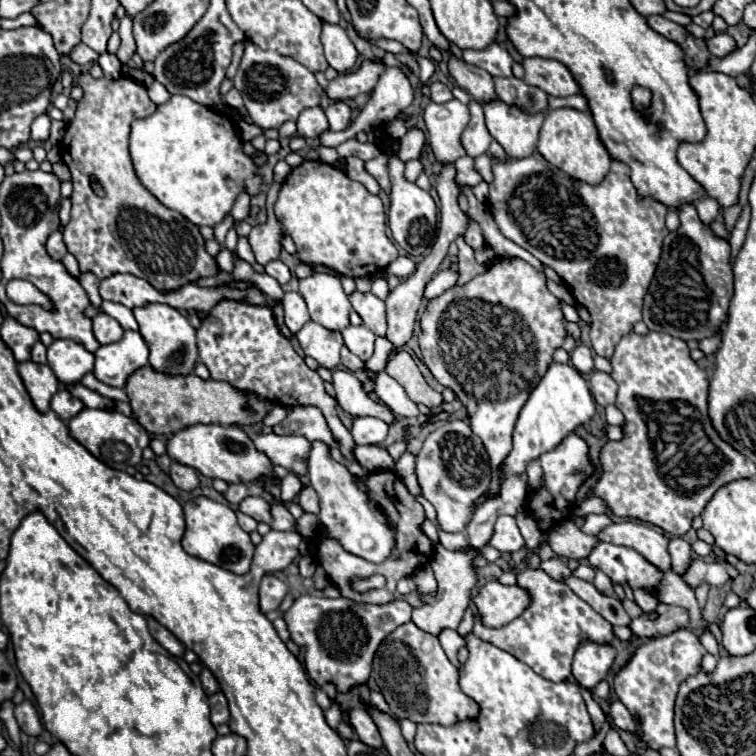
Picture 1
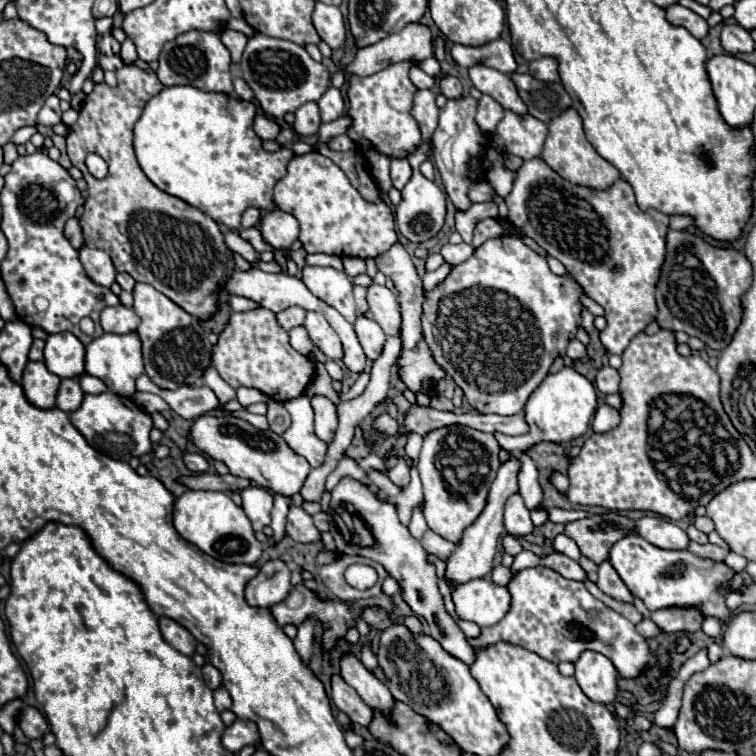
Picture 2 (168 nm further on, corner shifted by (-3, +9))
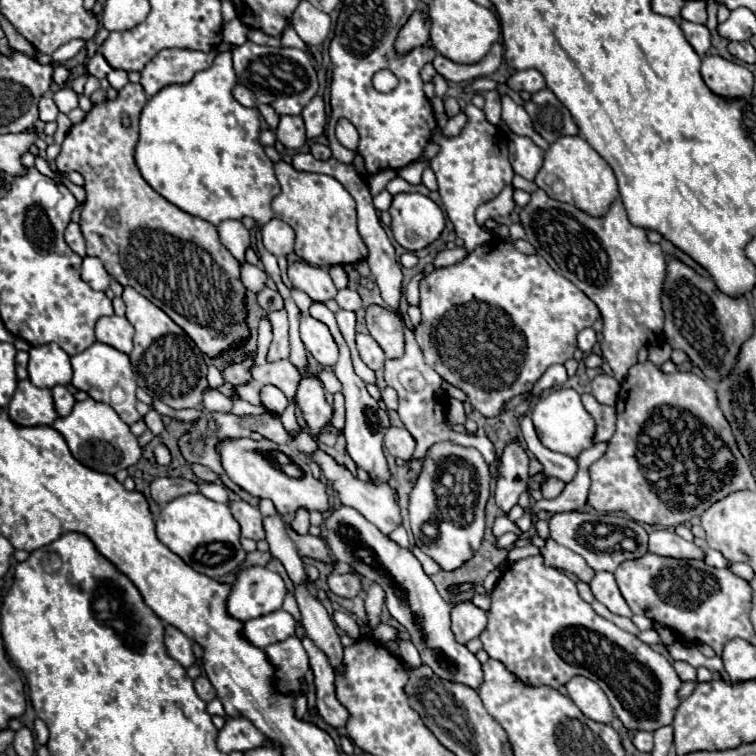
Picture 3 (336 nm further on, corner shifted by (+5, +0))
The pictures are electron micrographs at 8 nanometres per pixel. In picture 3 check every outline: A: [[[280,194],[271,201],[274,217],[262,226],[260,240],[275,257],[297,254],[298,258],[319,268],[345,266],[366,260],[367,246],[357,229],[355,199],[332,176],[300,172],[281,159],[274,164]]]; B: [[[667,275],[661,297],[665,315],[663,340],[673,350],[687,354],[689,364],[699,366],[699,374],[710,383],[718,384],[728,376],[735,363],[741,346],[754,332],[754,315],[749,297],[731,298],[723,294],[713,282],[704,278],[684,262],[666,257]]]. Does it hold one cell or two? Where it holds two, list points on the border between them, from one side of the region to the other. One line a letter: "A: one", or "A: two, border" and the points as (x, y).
A: two, border (273, 217), (282, 219), (294, 232), (294, 250)
B: one

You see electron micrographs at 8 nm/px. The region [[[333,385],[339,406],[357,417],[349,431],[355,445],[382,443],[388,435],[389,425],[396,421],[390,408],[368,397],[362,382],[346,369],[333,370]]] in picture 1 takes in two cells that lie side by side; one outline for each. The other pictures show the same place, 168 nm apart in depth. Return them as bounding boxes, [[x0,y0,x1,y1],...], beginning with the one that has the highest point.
[[333,368,396,425],[351,417,389,445]]

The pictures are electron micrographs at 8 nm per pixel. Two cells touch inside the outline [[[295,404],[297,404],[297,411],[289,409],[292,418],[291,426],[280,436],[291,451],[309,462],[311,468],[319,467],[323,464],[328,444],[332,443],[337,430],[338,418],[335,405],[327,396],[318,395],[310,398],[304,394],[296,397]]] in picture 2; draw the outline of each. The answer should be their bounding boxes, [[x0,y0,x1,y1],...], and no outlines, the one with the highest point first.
[[280,394,328,468],[310,395,338,443]]

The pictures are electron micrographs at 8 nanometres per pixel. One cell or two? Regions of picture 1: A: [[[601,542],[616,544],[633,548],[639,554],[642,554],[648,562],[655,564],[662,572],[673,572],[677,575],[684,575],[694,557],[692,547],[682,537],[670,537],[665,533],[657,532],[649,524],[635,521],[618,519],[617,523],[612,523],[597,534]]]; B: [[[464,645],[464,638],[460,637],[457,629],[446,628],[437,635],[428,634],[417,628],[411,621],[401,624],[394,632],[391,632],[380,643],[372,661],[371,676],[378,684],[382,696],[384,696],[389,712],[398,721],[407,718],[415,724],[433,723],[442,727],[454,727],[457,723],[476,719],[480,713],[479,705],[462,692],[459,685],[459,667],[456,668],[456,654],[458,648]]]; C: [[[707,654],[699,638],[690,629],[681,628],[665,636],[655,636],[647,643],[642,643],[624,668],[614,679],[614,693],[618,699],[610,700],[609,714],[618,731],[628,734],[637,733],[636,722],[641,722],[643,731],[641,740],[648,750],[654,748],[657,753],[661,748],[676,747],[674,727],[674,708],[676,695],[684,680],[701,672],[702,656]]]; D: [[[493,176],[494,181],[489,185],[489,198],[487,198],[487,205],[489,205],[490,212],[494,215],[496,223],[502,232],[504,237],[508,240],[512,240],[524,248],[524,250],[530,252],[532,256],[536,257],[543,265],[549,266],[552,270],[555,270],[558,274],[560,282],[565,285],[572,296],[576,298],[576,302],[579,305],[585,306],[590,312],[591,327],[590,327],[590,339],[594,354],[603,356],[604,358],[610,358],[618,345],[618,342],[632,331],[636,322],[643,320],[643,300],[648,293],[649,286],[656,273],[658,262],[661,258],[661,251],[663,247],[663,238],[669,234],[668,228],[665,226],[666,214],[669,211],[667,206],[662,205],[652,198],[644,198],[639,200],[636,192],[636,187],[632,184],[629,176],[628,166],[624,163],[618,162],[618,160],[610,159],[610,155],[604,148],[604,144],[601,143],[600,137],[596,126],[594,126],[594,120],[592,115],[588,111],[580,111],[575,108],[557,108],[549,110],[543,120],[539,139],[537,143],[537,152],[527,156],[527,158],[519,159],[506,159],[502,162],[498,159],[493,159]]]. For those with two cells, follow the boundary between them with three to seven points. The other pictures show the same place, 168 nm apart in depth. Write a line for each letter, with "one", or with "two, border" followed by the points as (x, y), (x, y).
A: two, border (670, 537), (667, 549), (671, 558), (672, 571)
B: two, border (437, 635), (441, 648), (453, 664)
C: two, border (616, 699), (628, 709), (637, 720)
D: two, border (537, 152), (565, 173), (592, 185), (596, 185), (603, 179), (612, 160)

